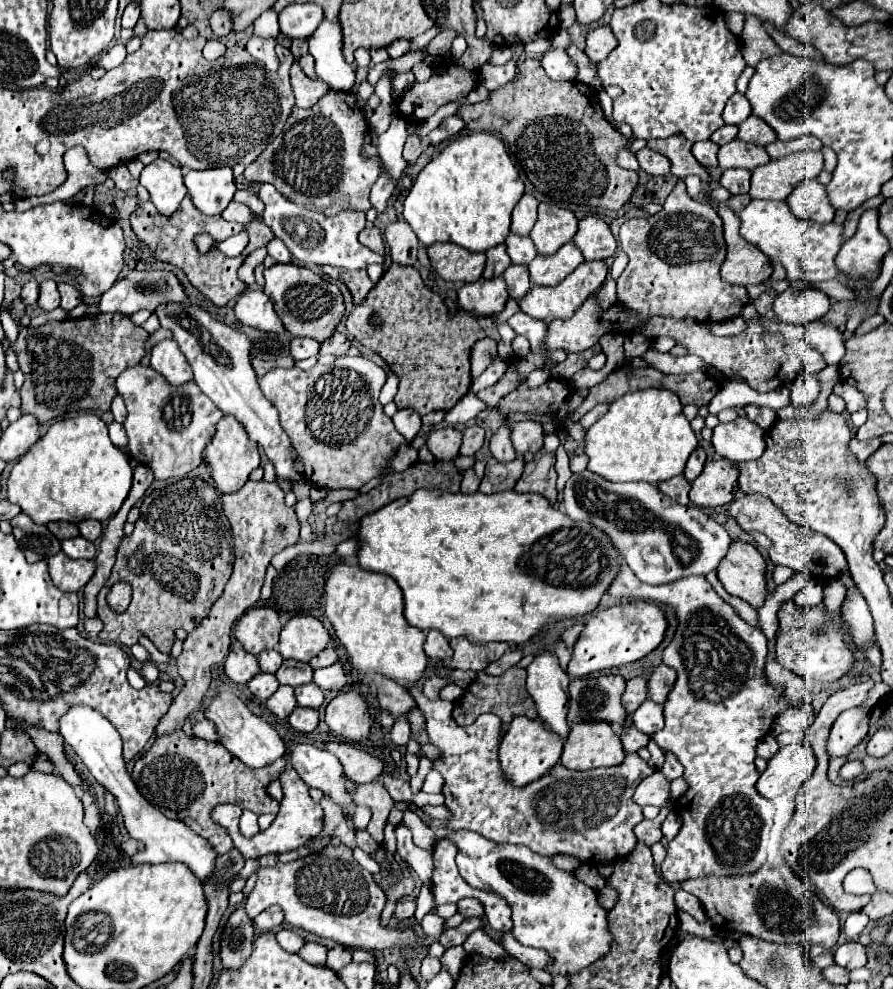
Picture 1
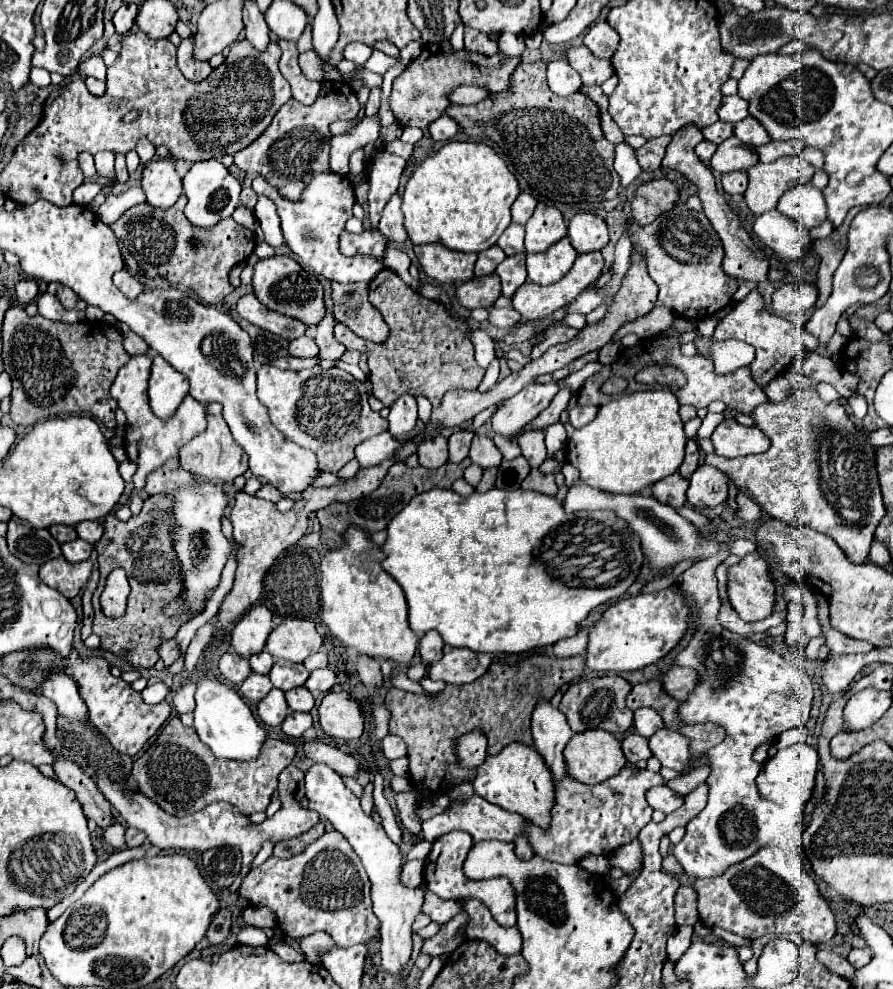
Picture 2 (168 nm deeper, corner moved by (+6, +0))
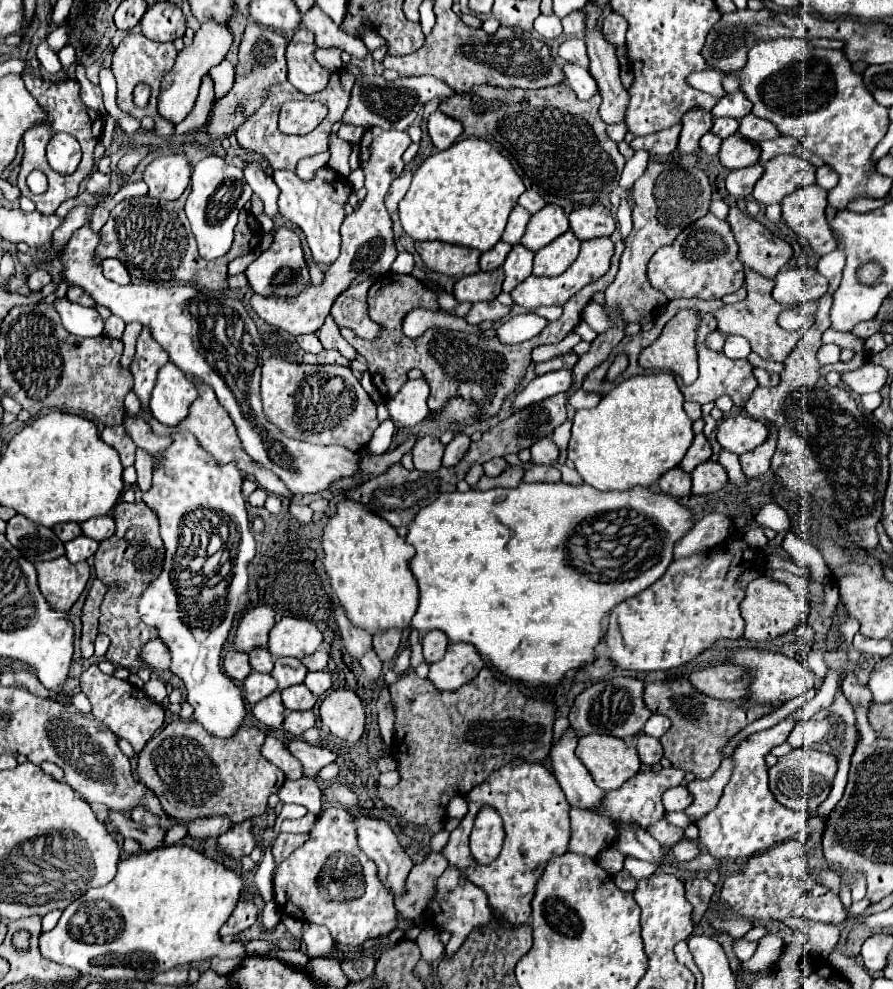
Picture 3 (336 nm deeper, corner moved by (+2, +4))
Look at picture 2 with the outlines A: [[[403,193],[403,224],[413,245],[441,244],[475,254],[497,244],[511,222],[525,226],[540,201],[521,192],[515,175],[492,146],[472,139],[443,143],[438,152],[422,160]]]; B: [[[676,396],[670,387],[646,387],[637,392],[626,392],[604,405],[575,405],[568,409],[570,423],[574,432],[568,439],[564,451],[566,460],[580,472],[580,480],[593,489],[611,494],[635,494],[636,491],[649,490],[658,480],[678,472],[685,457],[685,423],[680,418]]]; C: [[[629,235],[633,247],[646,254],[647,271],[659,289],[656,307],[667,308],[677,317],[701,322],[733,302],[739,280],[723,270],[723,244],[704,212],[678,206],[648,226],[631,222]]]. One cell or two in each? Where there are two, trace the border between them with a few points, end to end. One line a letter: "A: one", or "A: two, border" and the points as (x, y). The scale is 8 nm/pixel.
A: two, border (520, 191), (510, 207), (510, 218), (512, 221)
B: two, border (598, 407), (592, 419), (574, 430)
C: one

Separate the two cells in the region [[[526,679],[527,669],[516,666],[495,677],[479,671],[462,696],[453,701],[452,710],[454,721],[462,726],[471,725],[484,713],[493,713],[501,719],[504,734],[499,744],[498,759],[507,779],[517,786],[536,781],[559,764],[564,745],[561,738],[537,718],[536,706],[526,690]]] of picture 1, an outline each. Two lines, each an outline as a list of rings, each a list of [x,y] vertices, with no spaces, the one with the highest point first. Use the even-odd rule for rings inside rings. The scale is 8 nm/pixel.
[[[510,667],[505,673],[502,673],[498,676],[488,675],[483,671],[477,672],[476,679],[472,681],[462,696],[456,701],[453,701],[453,710],[452,715],[454,721],[458,723],[458,725],[468,726],[471,725],[480,714],[484,713],[493,713],[493,715],[497,715],[501,719],[503,732],[507,732],[509,724],[511,724],[512,719],[515,718],[516,715],[526,716],[528,718],[537,718],[537,709],[533,702],[531,695],[527,693],[526,690],[526,679],[527,679],[527,669],[520,669],[520,667]]]
[[[516,715],[509,724],[507,732],[502,734],[498,759],[507,779],[514,785],[523,786],[536,781],[550,768],[559,764],[563,745],[561,738],[549,730],[539,718]]]

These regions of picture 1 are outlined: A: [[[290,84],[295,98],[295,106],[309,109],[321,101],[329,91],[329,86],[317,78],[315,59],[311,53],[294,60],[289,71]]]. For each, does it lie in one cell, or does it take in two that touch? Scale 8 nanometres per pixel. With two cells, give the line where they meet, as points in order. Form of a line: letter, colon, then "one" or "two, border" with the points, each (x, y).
A: two, border (297, 60), (298, 66), (308, 76), (316, 78)

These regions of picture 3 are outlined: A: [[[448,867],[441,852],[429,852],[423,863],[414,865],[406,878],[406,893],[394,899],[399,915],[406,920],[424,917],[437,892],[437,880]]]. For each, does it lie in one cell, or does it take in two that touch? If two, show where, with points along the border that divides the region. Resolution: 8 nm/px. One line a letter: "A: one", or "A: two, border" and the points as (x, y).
A: one

